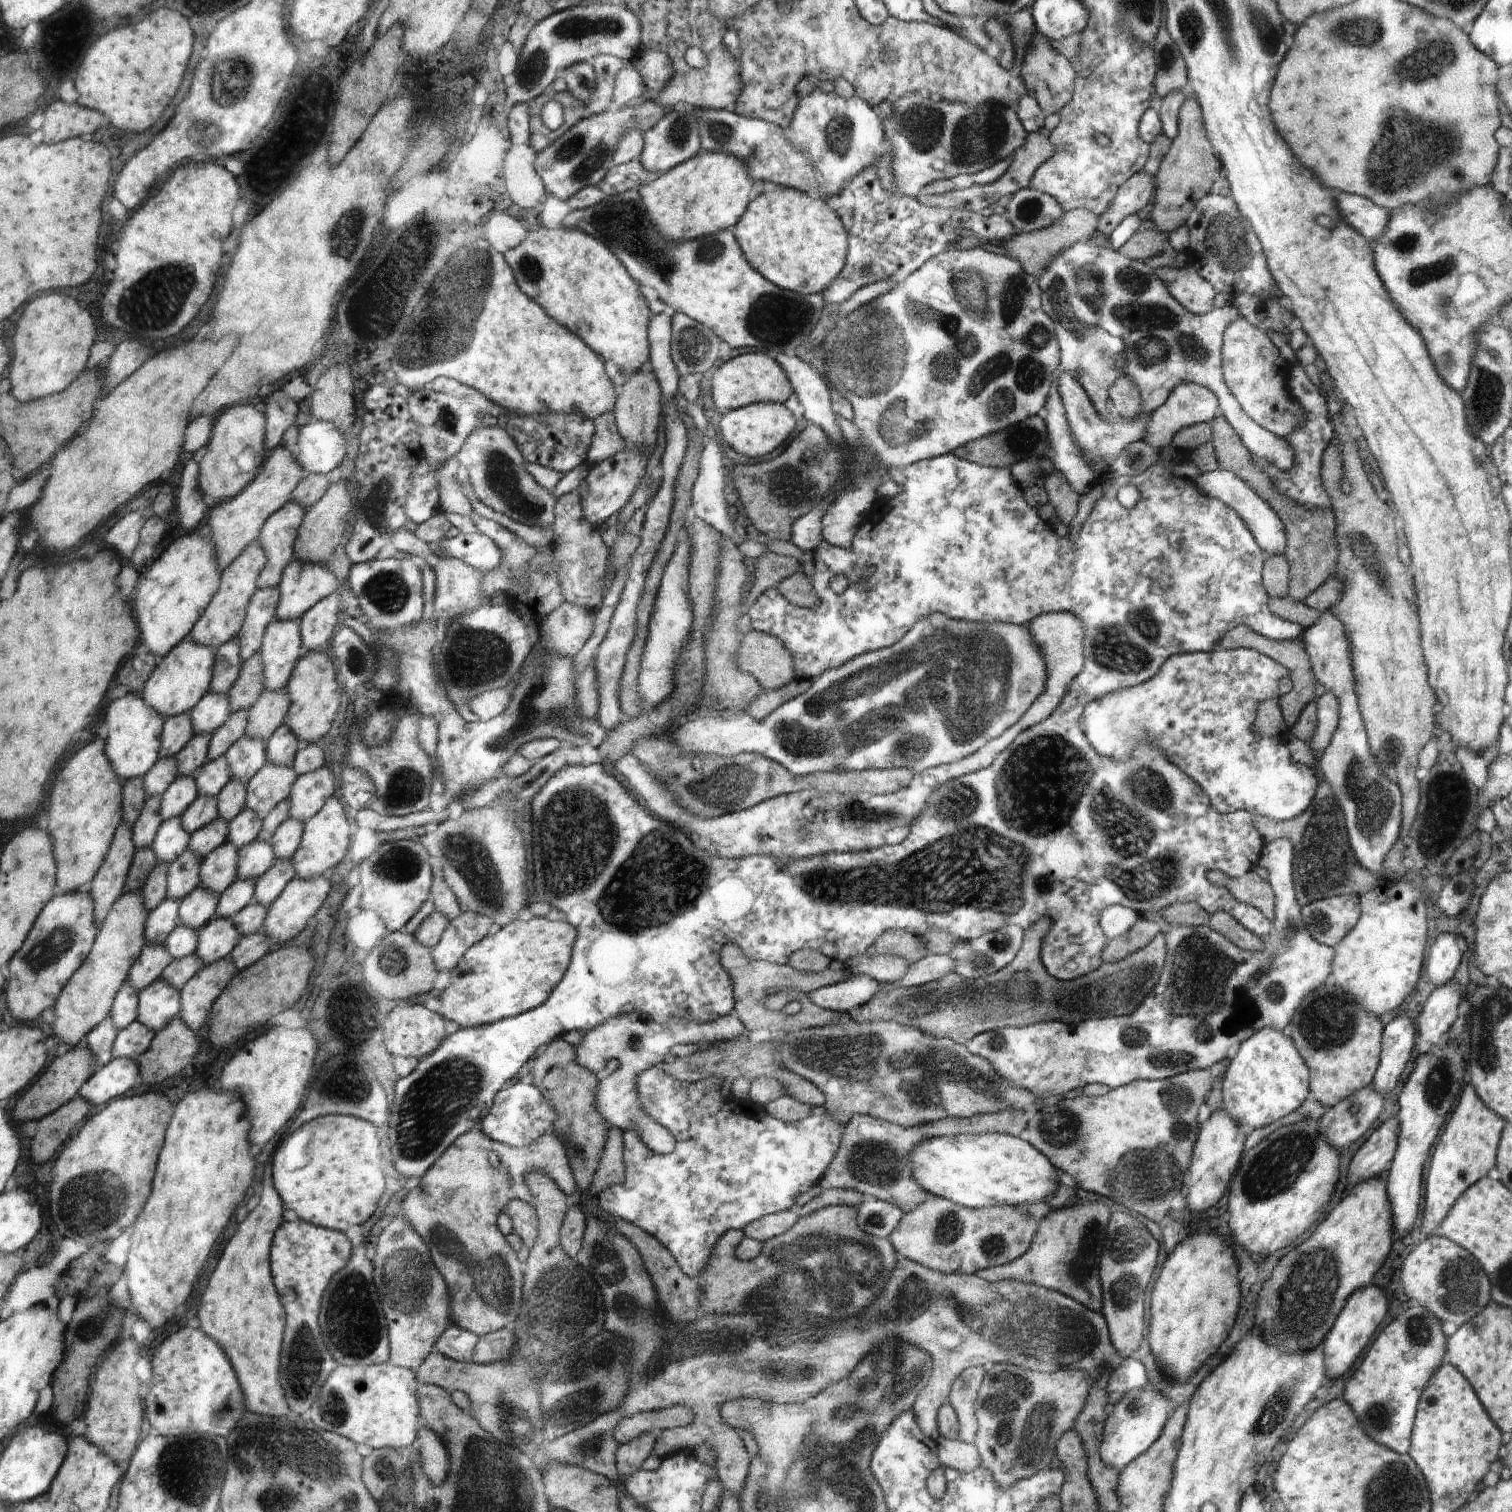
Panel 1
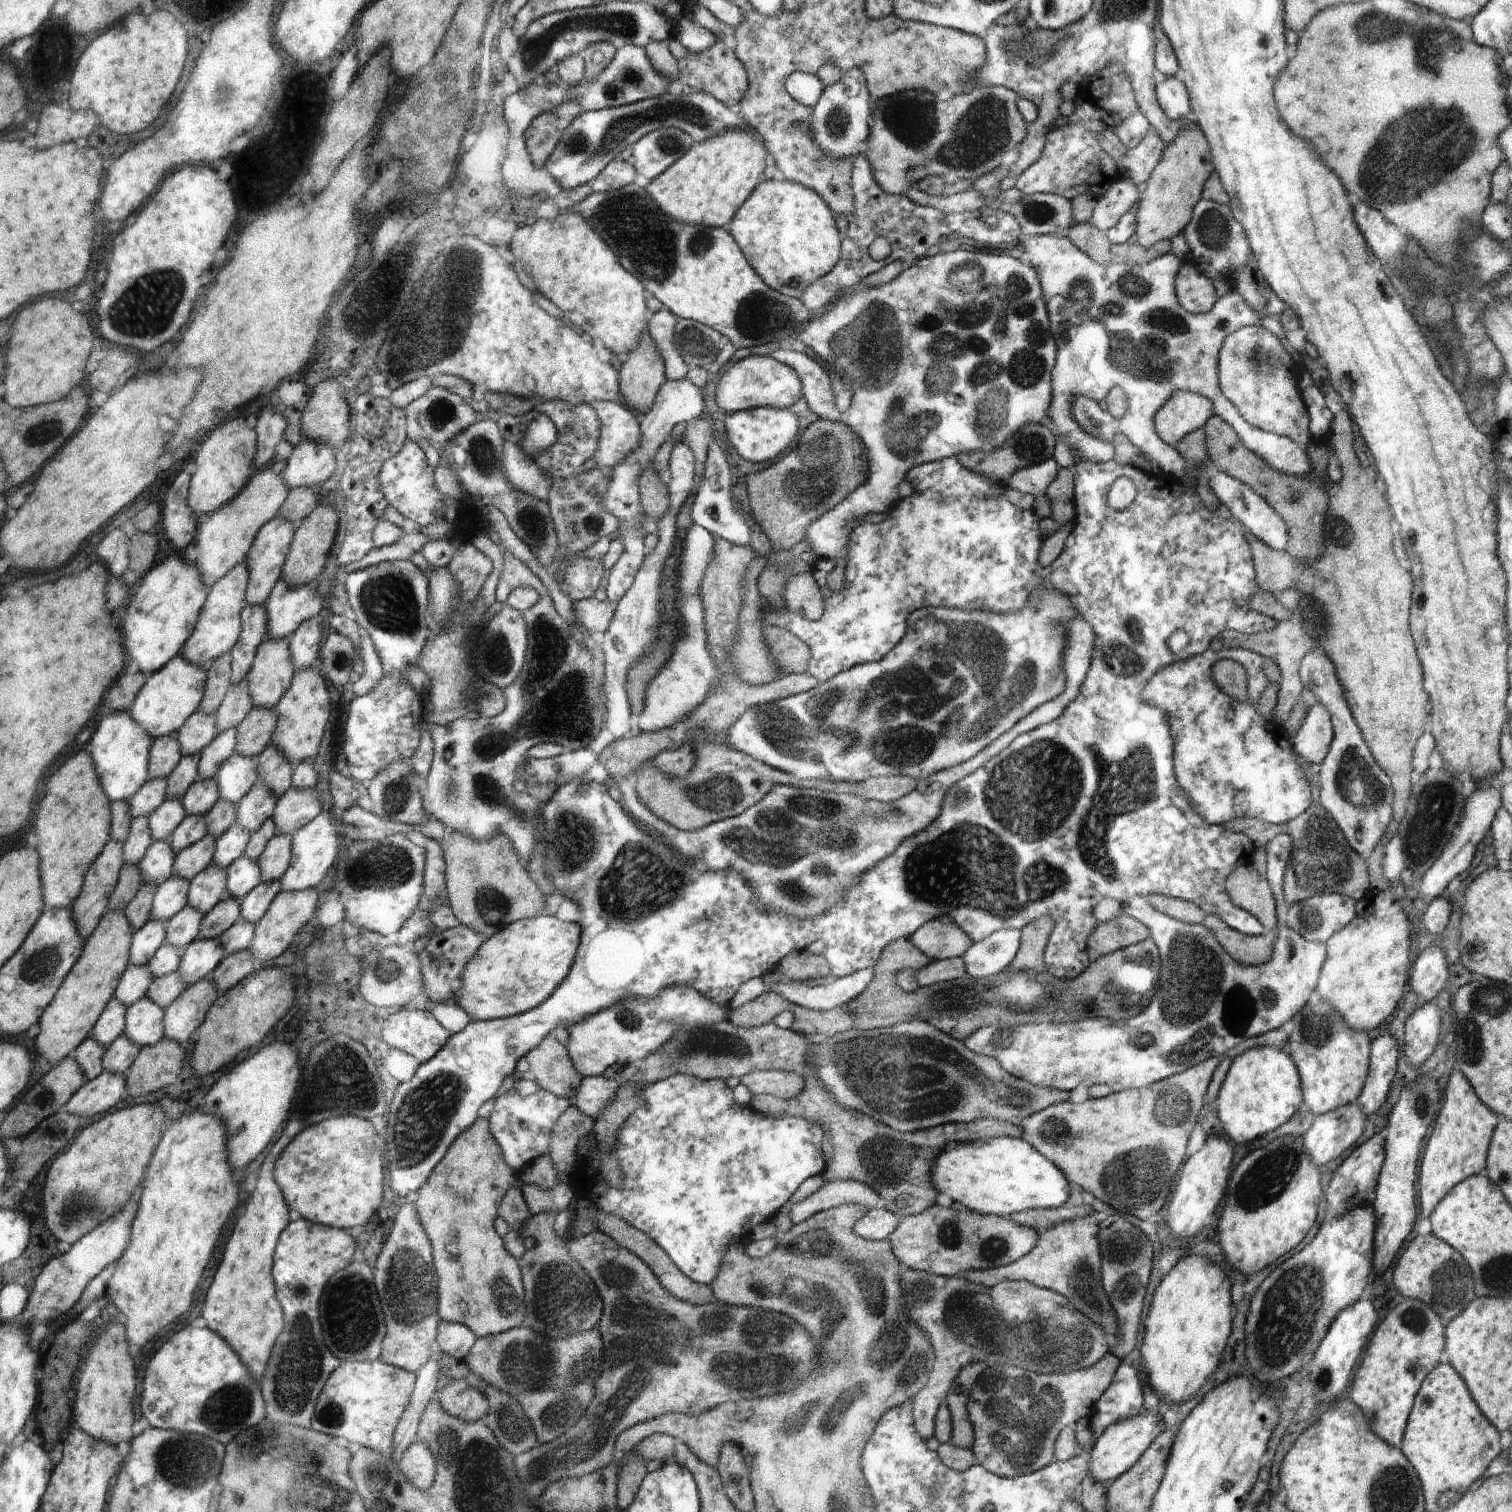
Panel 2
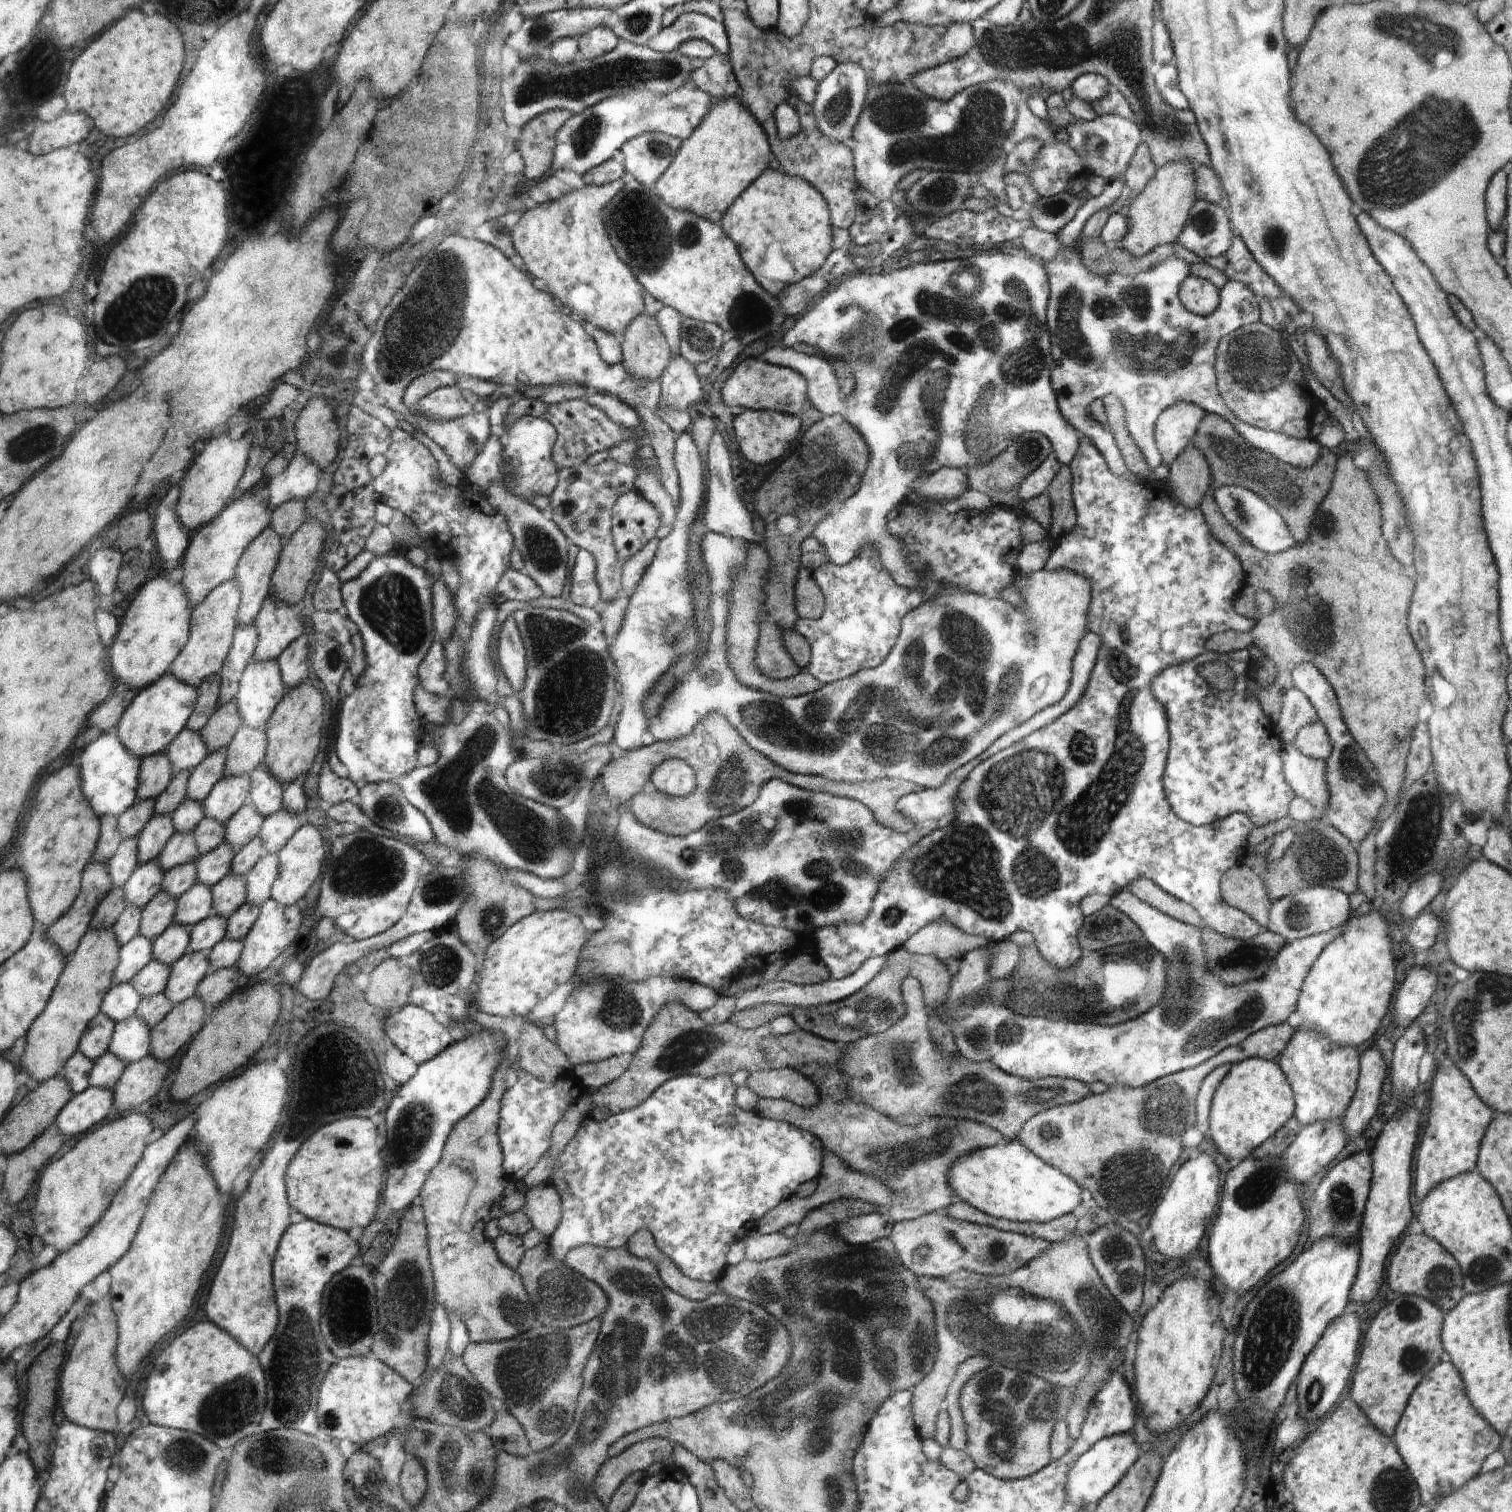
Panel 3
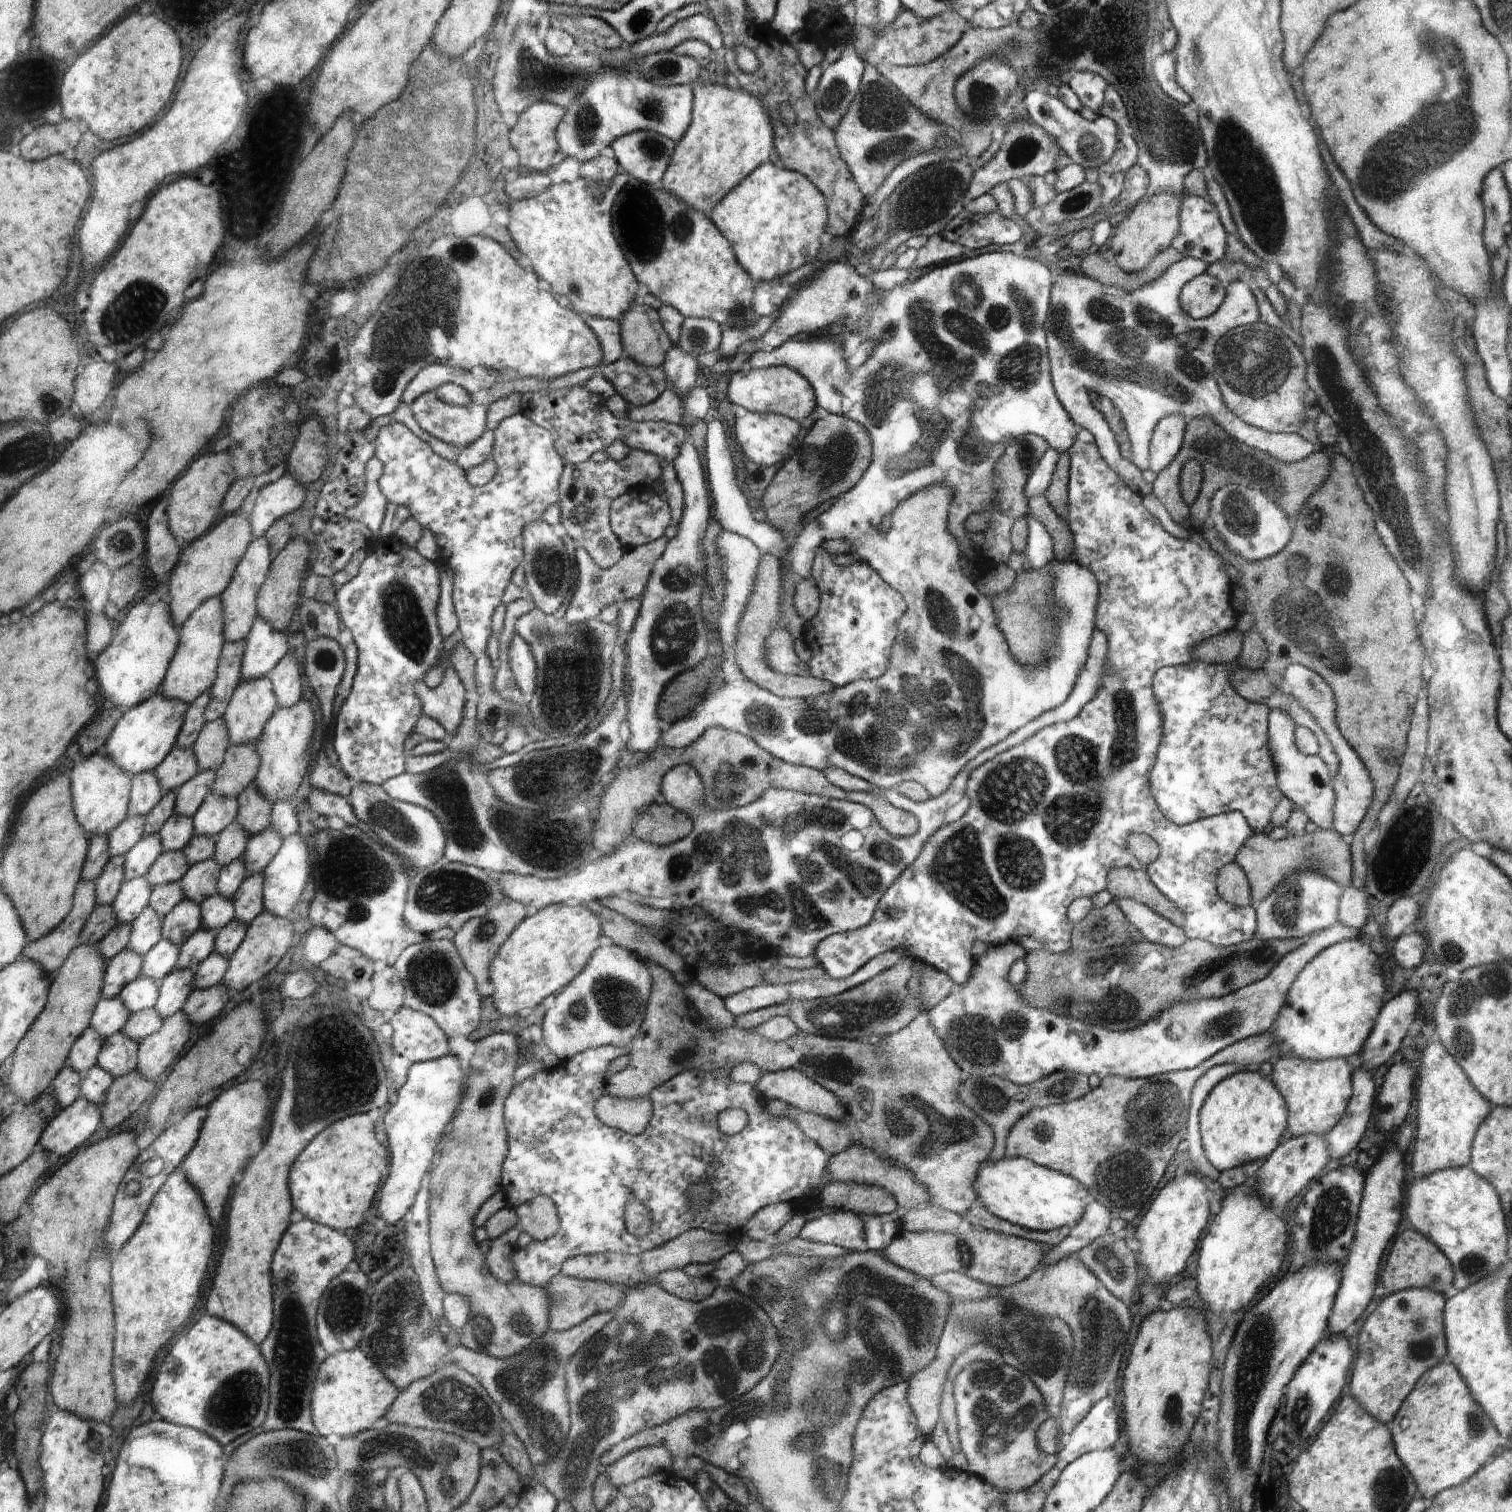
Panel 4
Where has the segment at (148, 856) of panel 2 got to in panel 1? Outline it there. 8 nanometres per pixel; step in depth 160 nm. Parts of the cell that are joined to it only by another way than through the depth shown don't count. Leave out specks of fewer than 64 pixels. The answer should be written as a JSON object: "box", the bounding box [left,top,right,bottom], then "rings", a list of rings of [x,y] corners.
{"box":[150,816,191,864],"rings":[[[176,816],[158,828],[150,850],[158,863],[171,864],[188,849],[190,840],[191,834],[182,827],[181,816]]]}

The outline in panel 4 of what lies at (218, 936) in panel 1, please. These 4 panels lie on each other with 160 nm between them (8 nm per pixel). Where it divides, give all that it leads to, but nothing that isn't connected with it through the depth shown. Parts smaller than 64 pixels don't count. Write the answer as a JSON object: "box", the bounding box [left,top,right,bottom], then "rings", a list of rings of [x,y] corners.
{"box":[154,969,196,1020],"rings":[[[175,969],[159,982],[158,999],[154,1010],[162,1020],[172,1017],[172,1014],[184,1009],[184,1002],[194,989],[194,974],[196,969]]]}

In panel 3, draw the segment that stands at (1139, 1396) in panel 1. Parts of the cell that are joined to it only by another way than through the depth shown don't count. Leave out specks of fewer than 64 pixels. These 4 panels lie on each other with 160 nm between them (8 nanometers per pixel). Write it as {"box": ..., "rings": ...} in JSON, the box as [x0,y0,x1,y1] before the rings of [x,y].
{"box":[1067,1433,1141,1510],"rings":[[[1130,1433],[1108,1435],[1106,1438],[1094,1443],[1074,1466],[1067,1476],[1067,1499],[1079,1506],[1079,1510],[1086,1508],[1090,1503],[1097,1503],[1105,1494],[1108,1494],[1126,1471],[1138,1460],[1141,1448]]]}

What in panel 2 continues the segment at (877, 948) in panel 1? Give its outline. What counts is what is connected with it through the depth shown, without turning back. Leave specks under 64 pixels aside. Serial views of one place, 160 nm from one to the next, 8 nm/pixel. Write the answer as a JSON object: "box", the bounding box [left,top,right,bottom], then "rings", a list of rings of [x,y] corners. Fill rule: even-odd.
{"box":[728,915,1160,1040],"rings":[[[1042,915],[1023,926],[1017,962],[1010,964],[1002,974],[998,973],[993,977],[981,979],[972,979],[964,975],[960,979],[929,985],[928,988],[922,990],[904,990],[898,984],[899,970],[921,969],[927,965],[926,962],[929,959],[909,937],[900,937],[886,946],[884,952],[880,954],[880,960],[873,968],[876,976],[854,1001],[836,1009],[815,1011],[794,1004],[781,994],[767,990],[758,998],[733,1008],[728,1020],[739,1027],[755,1027],[772,1022],[773,1018],[781,1012],[790,1011],[794,1015],[791,1029],[796,1033],[806,1036],[824,1034],[827,1037],[848,1032],[850,1029],[881,1029],[897,1023],[906,1024],[921,1020],[931,1023],[955,1039],[963,1040],[983,1026],[993,1025],[994,1022],[1004,1022],[1010,1026],[1029,1023],[1067,1023],[1078,1021],[1081,1016],[1084,1019],[1104,1016],[1112,1020],[1126,1020],[1144,1010],[1146,988],[1152,996],[1154,988],[1160,981],[1159,950],[1152,937],[1145,938],[1135,945],[1128,945],[1124,947],[1124,950],[1114,951],[1098,960],[1091,961],[1087,970],[1073,979],[1056,980],[1056,977],[1044,970],[1043,962],[1046,933],[1051,932],[1054,927],[1055,922],[1050,915]],[[1146,950],[1150,956],[1148,962],[1146,962]],[[1126,988],[1138,994],[1136,1002],[1130,1004],[1130,1012],[1126,1008]]]}

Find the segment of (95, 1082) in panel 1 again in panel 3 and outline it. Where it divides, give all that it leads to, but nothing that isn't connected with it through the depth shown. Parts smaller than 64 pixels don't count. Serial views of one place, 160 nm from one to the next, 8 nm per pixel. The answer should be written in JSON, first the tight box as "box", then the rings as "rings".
{"box":[56,1085,114,1138],"rings":[[[90,1085],[65,1106],[56,1123],[72,1138],[76,1134],[82,1134],[82,1130],[94,1122],[107,1120],[114,1103],[110,1089]]]}

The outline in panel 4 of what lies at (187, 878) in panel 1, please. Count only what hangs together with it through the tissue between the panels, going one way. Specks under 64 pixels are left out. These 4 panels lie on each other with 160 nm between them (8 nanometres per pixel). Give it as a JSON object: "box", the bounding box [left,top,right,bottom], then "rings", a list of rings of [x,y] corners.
{"box":[126,907,165,956],"rings":[[[146,907],[136,920],[131,922],[126,950],[136,952],[138,956],[146,955],[146,952],[161,940],[164,917],[165,915],[158,914],[152,907]]]}

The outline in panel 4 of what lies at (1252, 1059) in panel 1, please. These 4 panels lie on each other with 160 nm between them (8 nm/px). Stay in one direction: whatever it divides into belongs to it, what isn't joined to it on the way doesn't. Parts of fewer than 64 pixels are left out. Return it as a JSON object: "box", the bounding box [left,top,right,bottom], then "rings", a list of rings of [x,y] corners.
{"box":[1200,1072,1288,1171],"rings":[[[1238,1072],[1222,1080],[1208,1094],[1200,1108],[1200,1136],[1210,1165],[1219,1171],[1240,1168],[1248,1162],[1268,1157],[1281,1143],[1287,1130],[1288,1114],[1284,1098],[1270,1078],[1259,1072]]]}

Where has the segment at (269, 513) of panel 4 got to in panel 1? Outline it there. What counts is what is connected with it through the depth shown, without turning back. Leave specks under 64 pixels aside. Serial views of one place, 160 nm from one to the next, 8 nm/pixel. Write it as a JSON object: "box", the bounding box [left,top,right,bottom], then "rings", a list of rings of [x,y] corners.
{"box":[296,420,346,477],"rings":[[[316,420],[299,430],[298,440],[296,443],[296,460],[299,465],[306,470],[306,474],[318,473],[334,477],[337,467],[342,458],[346,456],[346,438],[340,434],[339,426],[330,421]]]}

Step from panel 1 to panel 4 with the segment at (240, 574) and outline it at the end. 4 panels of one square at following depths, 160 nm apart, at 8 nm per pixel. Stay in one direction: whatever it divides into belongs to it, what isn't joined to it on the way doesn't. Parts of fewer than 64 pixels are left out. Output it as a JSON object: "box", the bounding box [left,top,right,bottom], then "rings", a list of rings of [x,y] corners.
{"box":[161,595,226,704],"rings":[[[221,595],[204,601],[196,612],[186,622],[183,622],[182,627],[179,628],[180,646],[178,646],[162,684],[161,692],[164,696],[190,704],[213,685],[217,677],[223,644],[226,642],[224,626],[225,610],[223,609]]]}

